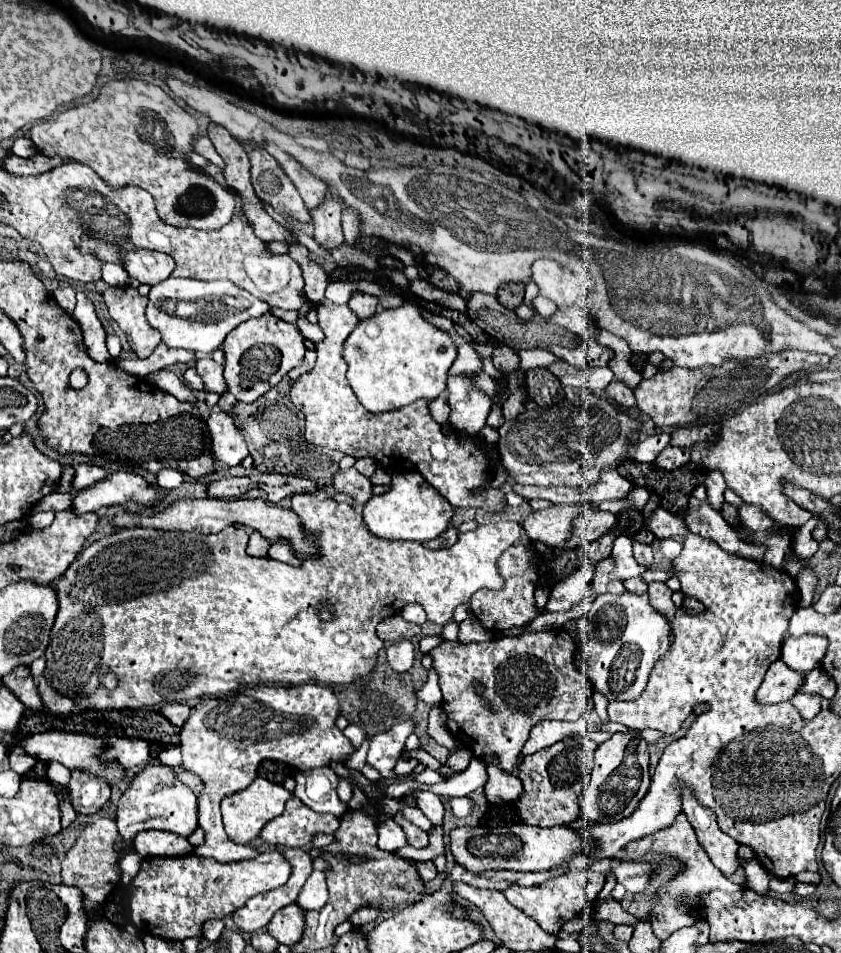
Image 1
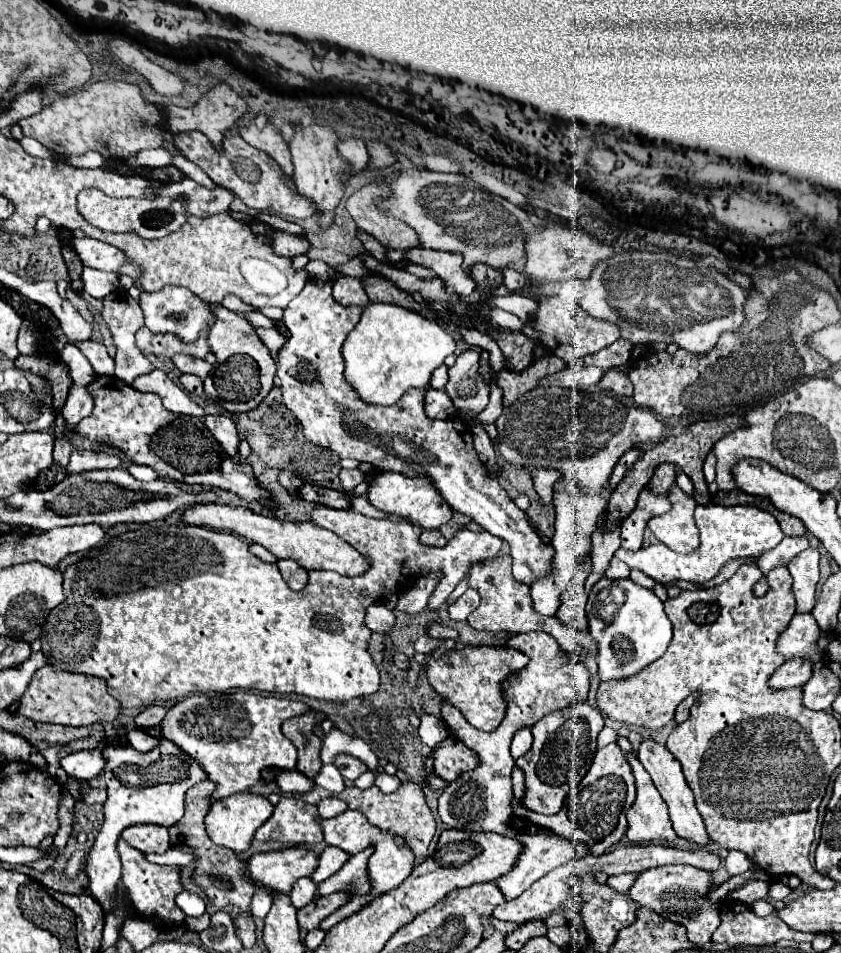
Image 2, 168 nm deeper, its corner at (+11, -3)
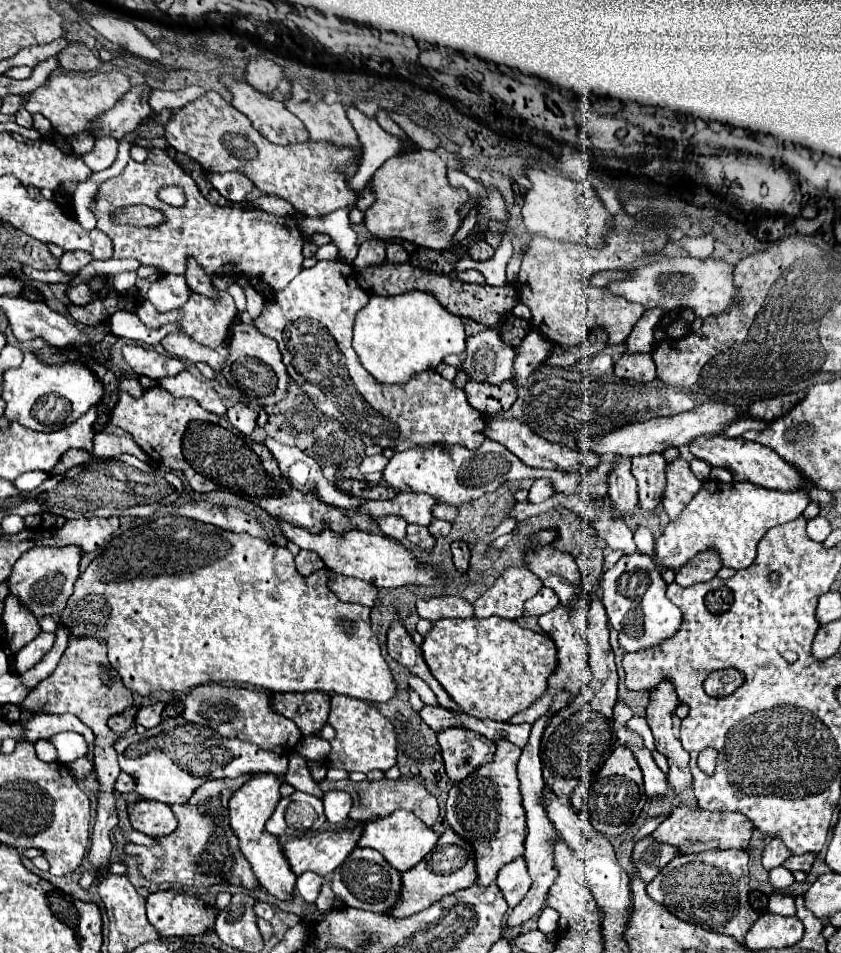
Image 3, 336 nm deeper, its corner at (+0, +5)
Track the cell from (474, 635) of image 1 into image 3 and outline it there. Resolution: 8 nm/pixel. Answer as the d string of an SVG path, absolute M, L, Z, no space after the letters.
M438 597L430 601L418 601L418 615L428 621L440 619L470 619L474 615L474 607L462 597Z

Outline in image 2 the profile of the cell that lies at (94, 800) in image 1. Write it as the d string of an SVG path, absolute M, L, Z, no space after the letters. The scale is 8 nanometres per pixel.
M89 783L83 785L83 801L85 803L105 803L107 801L107 789L93 789Z

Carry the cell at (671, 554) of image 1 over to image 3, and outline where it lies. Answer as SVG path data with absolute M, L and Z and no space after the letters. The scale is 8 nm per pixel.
M704 481L704 487L690 501L690 505L684 509L684 513L680 515L680 521L668 523L666 531L656 539L656 557L658 557L662 567L678 571L682 565L686 565L698 553L714 549L720 555L720 563L724 567L746 569L748 565L752 565L752 561L756 557L756 545L766 535L766 531L776 527L776 525L784 525L788 521L798 519L804 513L804 509L808 507L808 503L810 501L808 501L806 493L776 493L776 491L768 491L764 487L746 483L746 481L744 483L738 483L738 481L732 481L732 483Z

